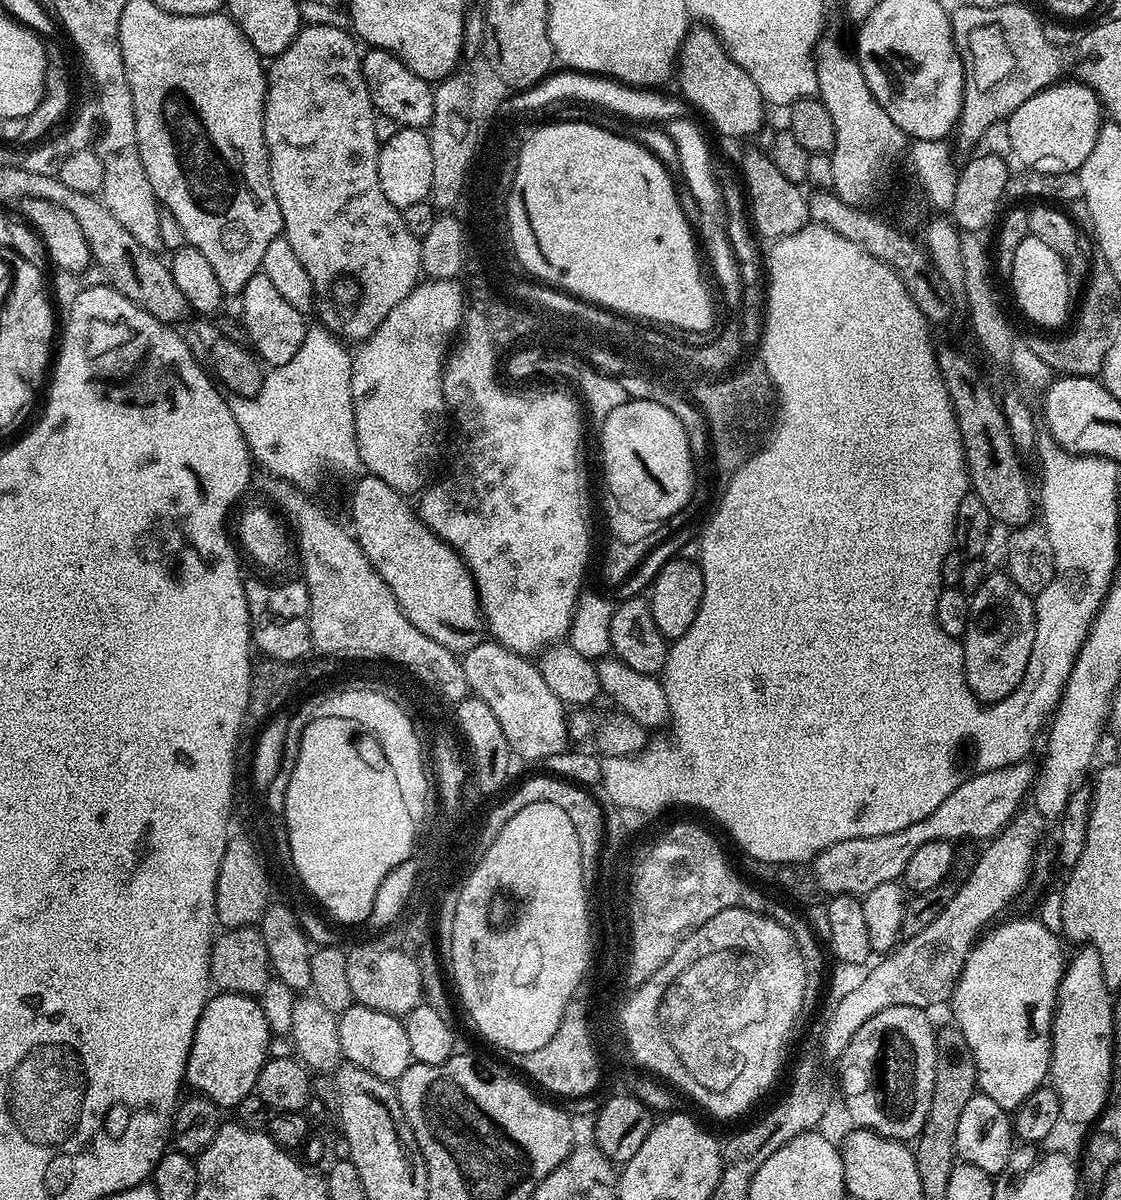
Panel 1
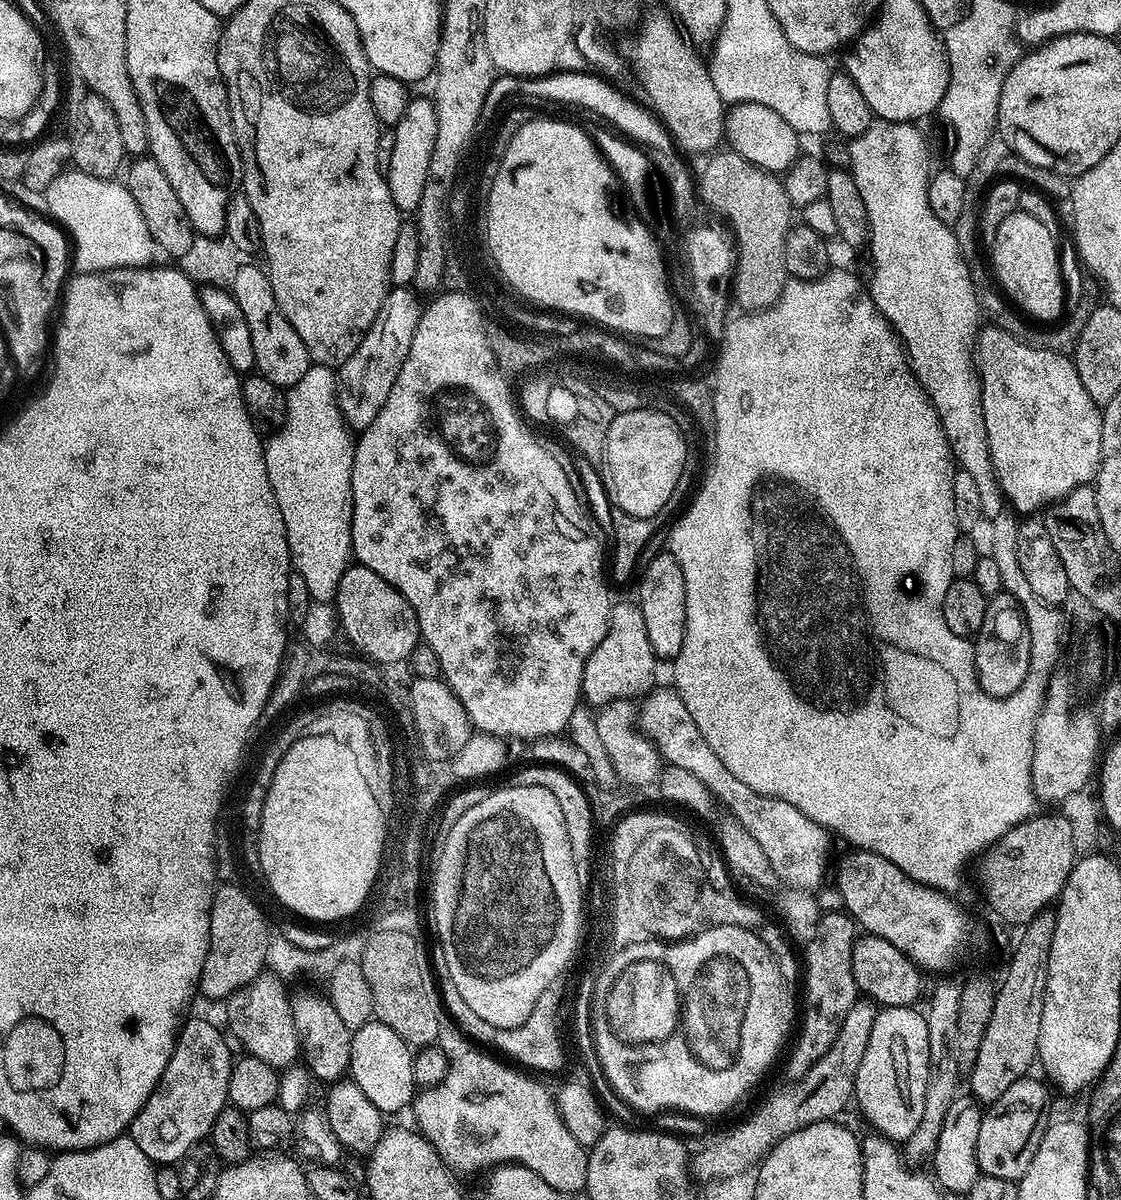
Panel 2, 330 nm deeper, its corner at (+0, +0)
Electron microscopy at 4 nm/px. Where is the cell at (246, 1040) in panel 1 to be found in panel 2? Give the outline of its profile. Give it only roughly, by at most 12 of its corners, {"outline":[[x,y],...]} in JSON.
{"outline":[[185,1019],[130,1125],[172,1166],[228,1104],[234,1055],[208,1020]]}

